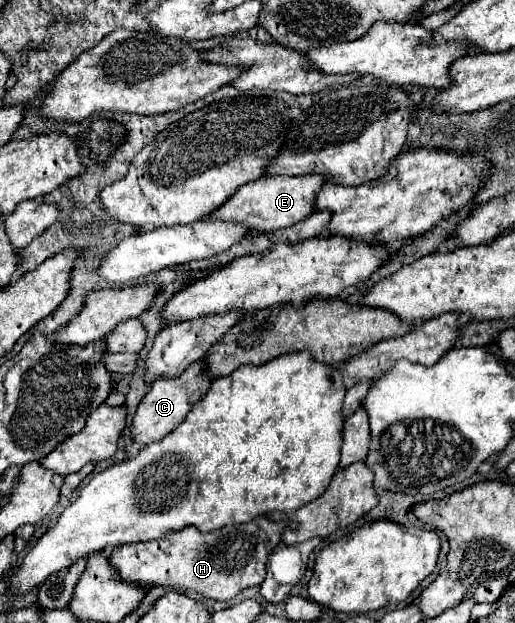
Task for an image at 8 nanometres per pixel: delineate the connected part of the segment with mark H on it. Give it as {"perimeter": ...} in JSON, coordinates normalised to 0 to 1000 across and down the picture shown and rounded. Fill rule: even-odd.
{"perimeter":[[[499,830],[476,843],[445,843],[410,856],[390,856],[379,846],[332,852],[313,865],[274,868],[258,875],[235,875],[216,884],[212,907],[247,936],[270,942],[332,942],[359,945],[414,965],[445,965],[464,949],[507,939],[515,929],[515,904],[546,868],[553,839],[534,839],[515,830]]]}

